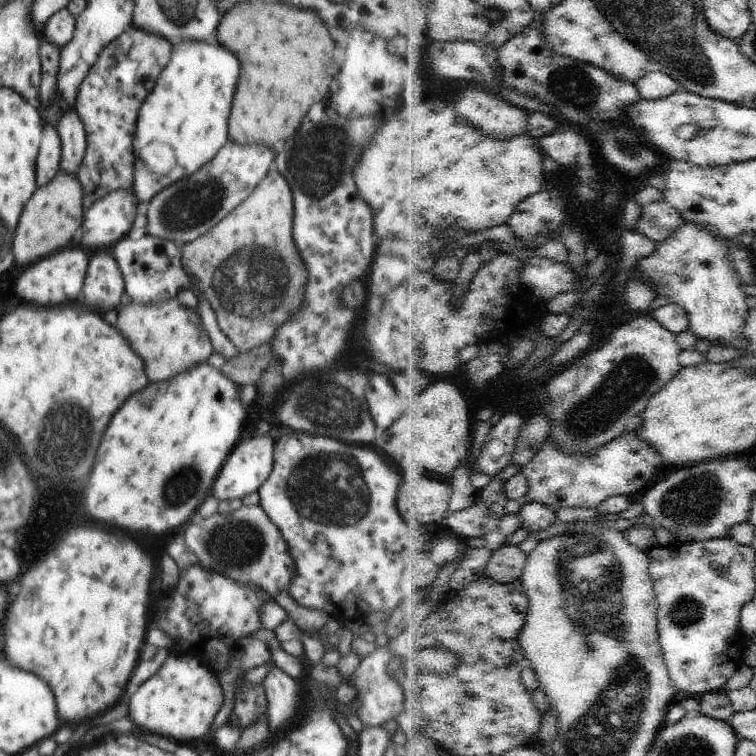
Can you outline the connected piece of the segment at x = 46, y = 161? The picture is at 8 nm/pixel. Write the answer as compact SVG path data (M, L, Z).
M46 126L42 134L42 144L40 144L40 154L38 154L38 166L36 166L36 180L38 186L48 184L58 168L60 168L61 140L56 132L55 126Z

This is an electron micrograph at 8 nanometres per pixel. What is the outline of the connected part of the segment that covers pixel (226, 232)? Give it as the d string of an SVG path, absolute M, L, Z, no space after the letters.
M274 168L268 172L256 190L234 209L234 212L230 212L224 220L220 220L212 230L208 230L200 238L181 247L184 272L190 277L195 290L202 292L204 300L212 307L222 332L232 344L238 346L240 353L250 352L250 349L258 348L258 345L270 343L278 326L286 324L288 318L294 316L302 306L308 272L292 238L292 218L294 218L292 190L284 180L284 176L280 176L278 168L277 170Z

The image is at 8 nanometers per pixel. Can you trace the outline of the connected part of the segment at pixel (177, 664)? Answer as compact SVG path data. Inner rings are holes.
M184 654L168 656L160 670L146 680L130 698L130 720L144 734L156 734L179 744L187 744L208 734L216 714L224 704L218 675L208 666Z

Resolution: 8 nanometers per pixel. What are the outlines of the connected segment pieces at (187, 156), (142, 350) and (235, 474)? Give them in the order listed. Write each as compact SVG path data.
M182 40L174 46L172 50L172 56L170 56L170 62L168 66L162 70L156 86L152 88L152 92L148 94L146 102L142 104L140 108L140 114L138 114L138 122L136 122L136 138L134 138L134 152L136 152L136 162L134 162L134 182L132 182L132 192L136 194L138 198L138 204L141 207L145 207L144 204L148 204L152 200L152 196L156 196L164 186L180 180L180 178L186 178L190 174L194 174L200 166L204 166L208 160L214 158L214 154L222 148L222 144L226 144L228 140L228 116L230 116L230 108L232 108L232 92L236 92L236 84L238 84L238 76L240 76L240 62L238 58L224 46L220 46L218 42L194 42L194 40Z
M178 299L164 300L158 304L134 304L130 301L128 308L126 304L120 308L116 328L126 336L126 340L130 340L134 352L142 356L148 378L158 382L204 364L214 353L203 321L197 312L182 306Z
M269 433L250 438L240 439L232 452L226 457L226 462L222 465L218 476L215 476L214 486L212 486L212 496L222 500L234 500L244 498L247 494L258 492L260 486L268 480L273 469L275 442Z

